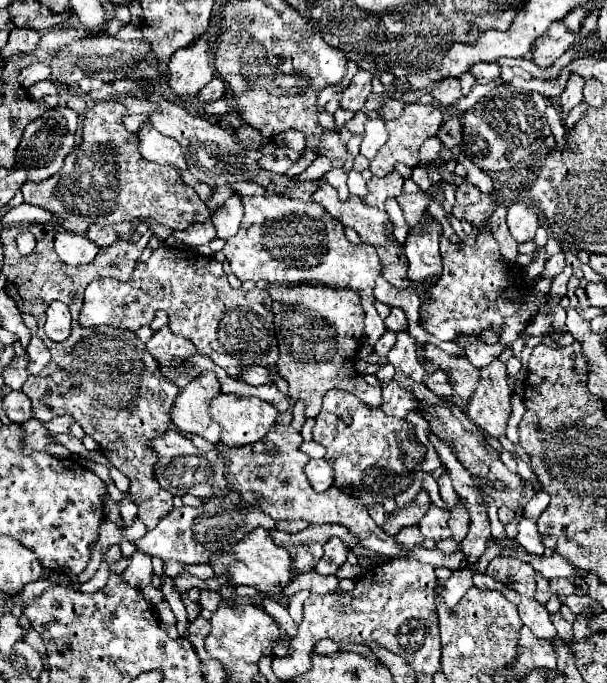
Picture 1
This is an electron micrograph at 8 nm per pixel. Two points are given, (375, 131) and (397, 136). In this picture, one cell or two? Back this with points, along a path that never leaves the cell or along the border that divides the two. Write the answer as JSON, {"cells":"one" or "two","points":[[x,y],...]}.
{"cells":"two","points":[[360,154],[369,160],[376,156],[378,149],[388,140],[388,130],[385,122]]}

